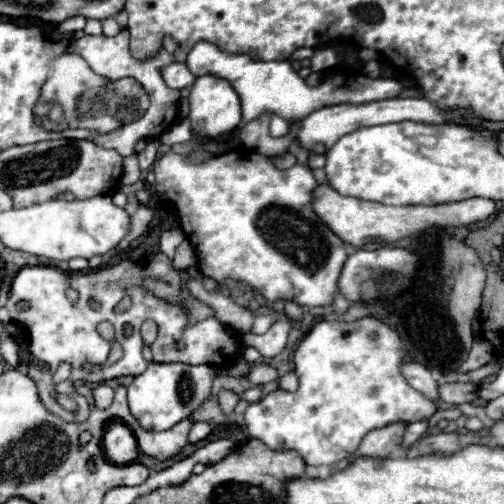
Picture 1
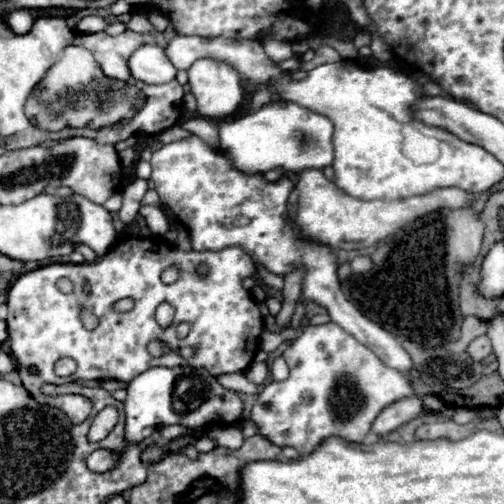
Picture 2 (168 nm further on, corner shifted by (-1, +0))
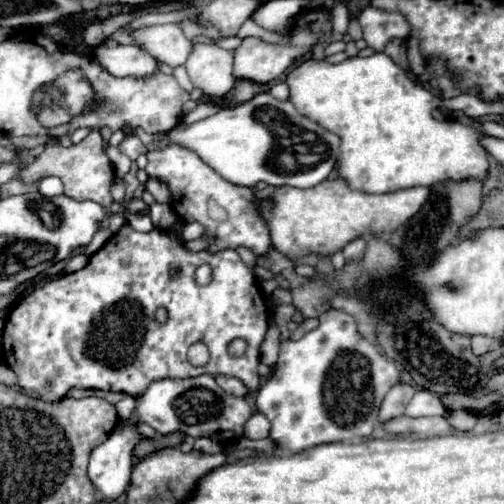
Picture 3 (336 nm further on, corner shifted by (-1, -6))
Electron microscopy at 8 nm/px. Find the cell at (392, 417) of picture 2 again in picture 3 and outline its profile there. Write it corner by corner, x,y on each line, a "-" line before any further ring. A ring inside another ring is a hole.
398,382
396,386
392,386
392,390
386,394
382,406
380,406
380,420
390,420
396,416
404,414
406,404
412,400
416,388
404,382

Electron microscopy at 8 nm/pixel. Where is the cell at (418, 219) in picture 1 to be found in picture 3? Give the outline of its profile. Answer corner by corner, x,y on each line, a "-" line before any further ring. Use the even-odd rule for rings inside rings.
336,178
336,180
324,180
306,190
294,188
294,186
280,186
268,198
262,200
260,214
270,230
272,248
276,248
288,258
296,258
302,254
334,254
342,250
356,236
394,232
398,226
410,220
412,214
416,214
416,210
420,210
420,206
426,200
428,200
428,188
406,188
406,190
396,190
388,194
366,194
366,192
350,190
344,178

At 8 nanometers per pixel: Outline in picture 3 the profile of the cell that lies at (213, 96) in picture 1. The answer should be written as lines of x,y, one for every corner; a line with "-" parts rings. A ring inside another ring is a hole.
194,42
184,66
192,84
210,100
224,98
236,82
232,78
232,50
222,50
216,44

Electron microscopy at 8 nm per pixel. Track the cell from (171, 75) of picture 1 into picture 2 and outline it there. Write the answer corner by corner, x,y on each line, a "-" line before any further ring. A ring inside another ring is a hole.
142,46
130,60
132,76
144,84
166,84
176,78
176,68
160,46

